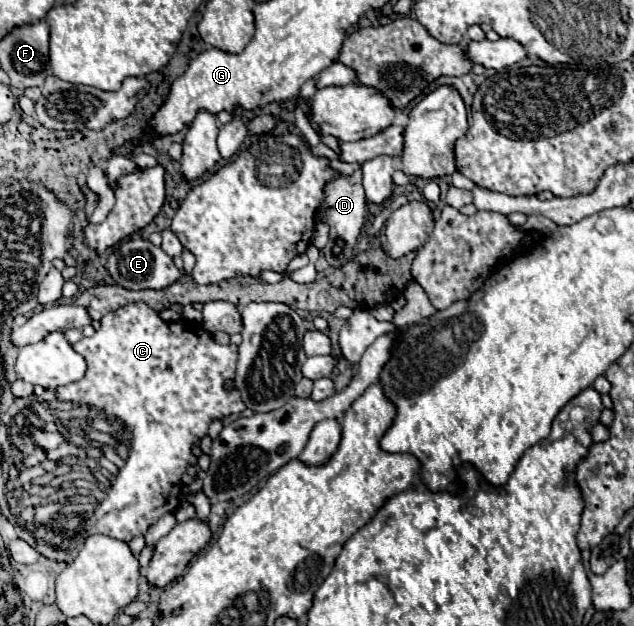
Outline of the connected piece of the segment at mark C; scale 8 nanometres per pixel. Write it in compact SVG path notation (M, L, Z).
M136 302L102 316L102 328L94 336L76 342L74 350L78 350L78 354L82 354L88 362L86 376L80 382L56 388L56 398L104 410L108 416L118 418L132 432L132 444L124 466L118 470L104 500L96 506L96 510L82 512L80 534L90 536L100 532L108 534L110 538L130 542L136 536L144 536L146 530L156 524L162 514L170 514L176 510L176 500L180 500L182 492L180 478L186 466L194 464L190 446L194 442L200 442L200 438L208 432L210 422L220 420L228 414L240 414L246 408L242 406L236 390L224 390L224 380L232 378L236 370L238 346L220 346L206 330L198 326L196 334L196 330L192 330L184 320L164 322L158 312L142 302Z

